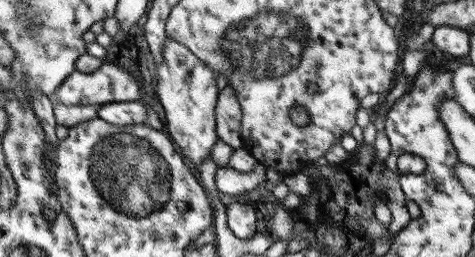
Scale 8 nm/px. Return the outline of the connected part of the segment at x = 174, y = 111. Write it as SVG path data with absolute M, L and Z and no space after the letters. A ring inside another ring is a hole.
M166 38L162 46L162 62L157 72L157 95L166 115L166 127L178 150L188 162L200 166L211 160L212 147L219 137L216 131L215 107L219 95L215 72L204 65L192 51L174 38Z

